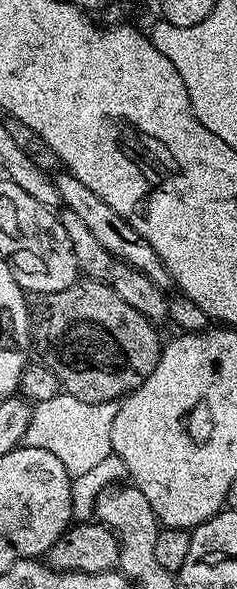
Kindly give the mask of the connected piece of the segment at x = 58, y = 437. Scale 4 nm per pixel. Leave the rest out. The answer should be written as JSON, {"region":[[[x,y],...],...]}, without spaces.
{"region":[[[65,393],[42,400],[33,406],[32,417],[23,444],[50,451],[67,469],[70,477],[84,475],[113,454],[110,432],[117,414],[117,402],[84,403]]]}

